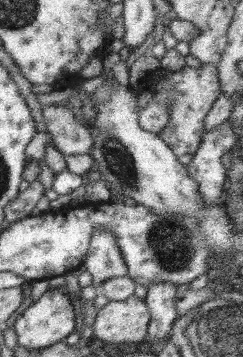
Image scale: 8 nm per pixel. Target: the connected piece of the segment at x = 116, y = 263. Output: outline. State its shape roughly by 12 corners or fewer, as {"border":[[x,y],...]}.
{"border":[[97,231],[86,271],[100,290],[130,267],[113,231]]}

